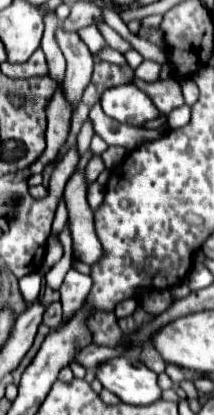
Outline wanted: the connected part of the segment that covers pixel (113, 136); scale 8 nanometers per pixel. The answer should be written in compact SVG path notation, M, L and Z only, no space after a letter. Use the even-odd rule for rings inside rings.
M97 102L91 112L89 112L89 118L93 120L93 126L95 126L95 132L109 144L109 146L125 146L125 148L137 148L137 142L145 142L147 136L149 140L157 140L161 138L169 126L163 124L161 128L157 130L143 130L143 128L137 128L137 126L129 126L129 124L123 124L123 122L117 122L113 118L109 118L101 104Z

